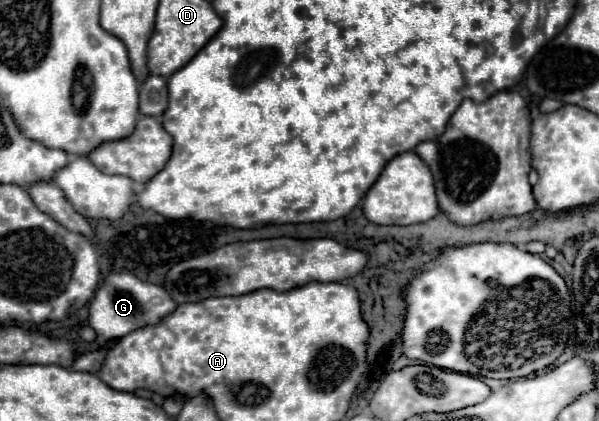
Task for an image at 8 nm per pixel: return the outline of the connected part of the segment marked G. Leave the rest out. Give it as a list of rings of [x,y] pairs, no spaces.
[[[108,272],[90,302],[90,326],[98,332],[96,342],[104,346],[110,338],[122,338],[138,328],[144,328],[146,324],[158,324],[158,320],[174,312],[176,306],[178,304],[170,300],[170,294],[162,286],[144,282],[128,272]]]

